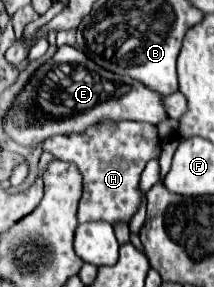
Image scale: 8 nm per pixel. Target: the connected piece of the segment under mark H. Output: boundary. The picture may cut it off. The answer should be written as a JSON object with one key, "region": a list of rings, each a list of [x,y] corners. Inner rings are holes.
{"region":[[[102,120],[84,134],[52,136],[44,142],[44,150],[52,152],[62,162],[74,162],[84,180],[84,192],[78,206],[78,222],[106,220],[130,222],[140,204],[140,174],[148,160],[158,158],[160,144],[156,126],[146,122],[112,122]]]}

